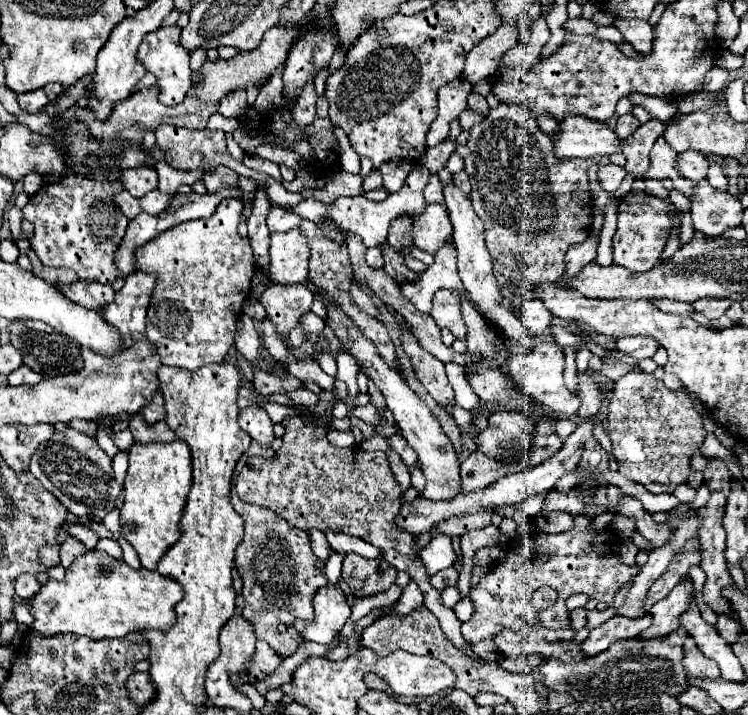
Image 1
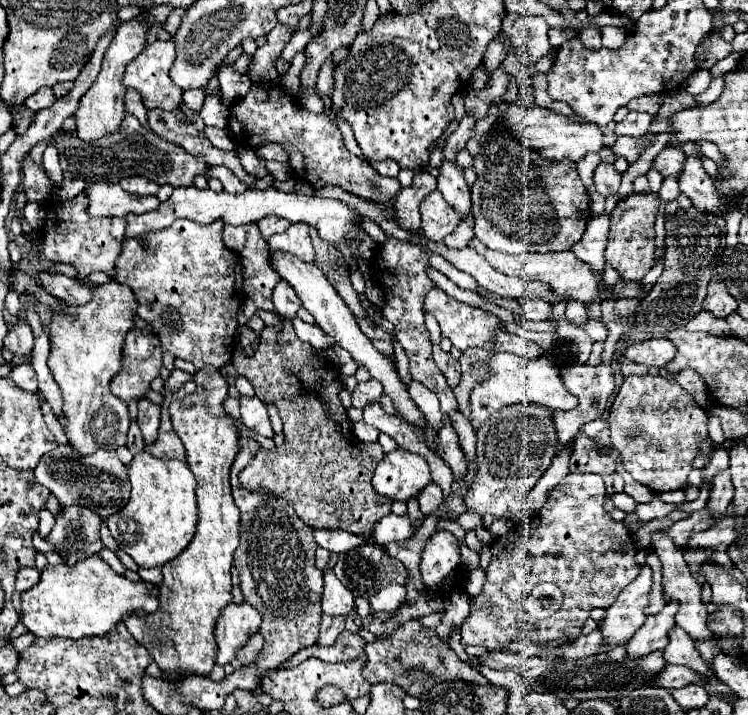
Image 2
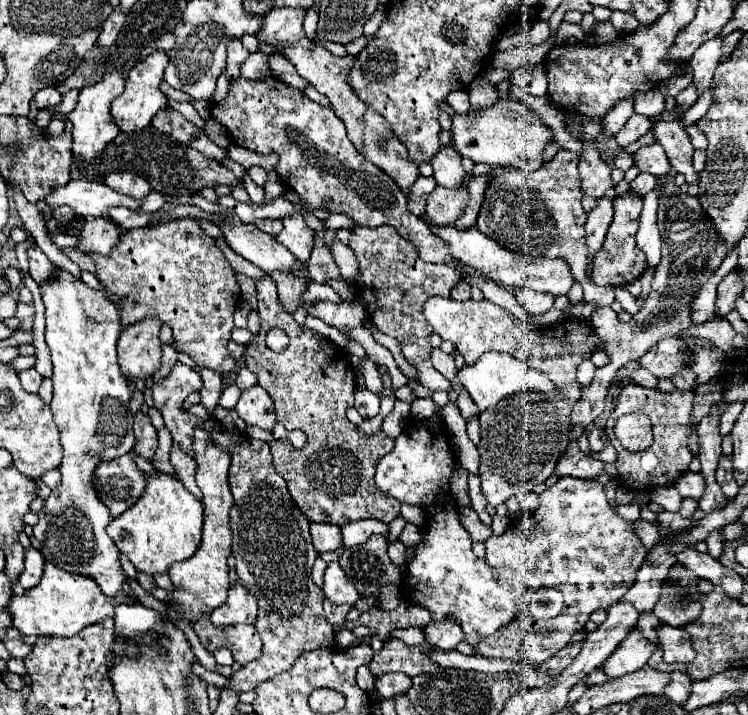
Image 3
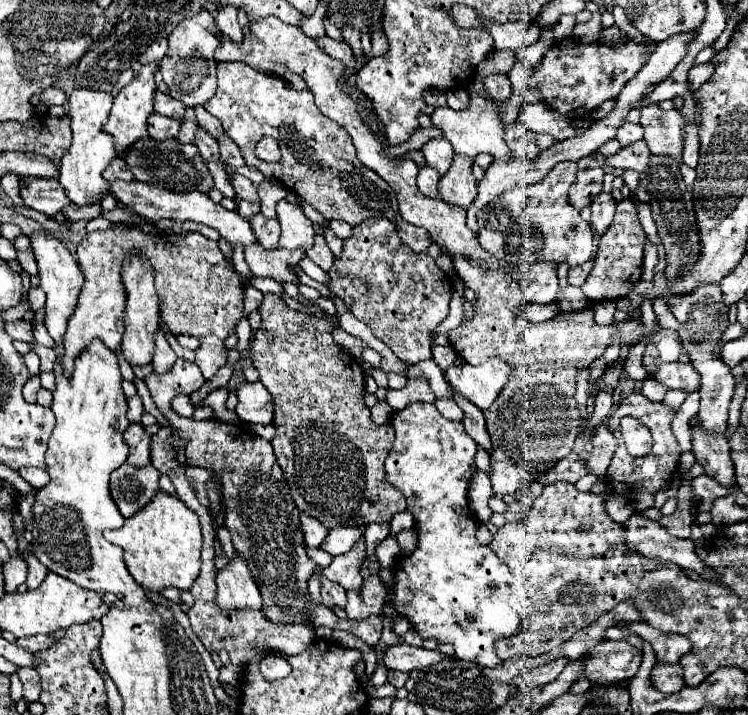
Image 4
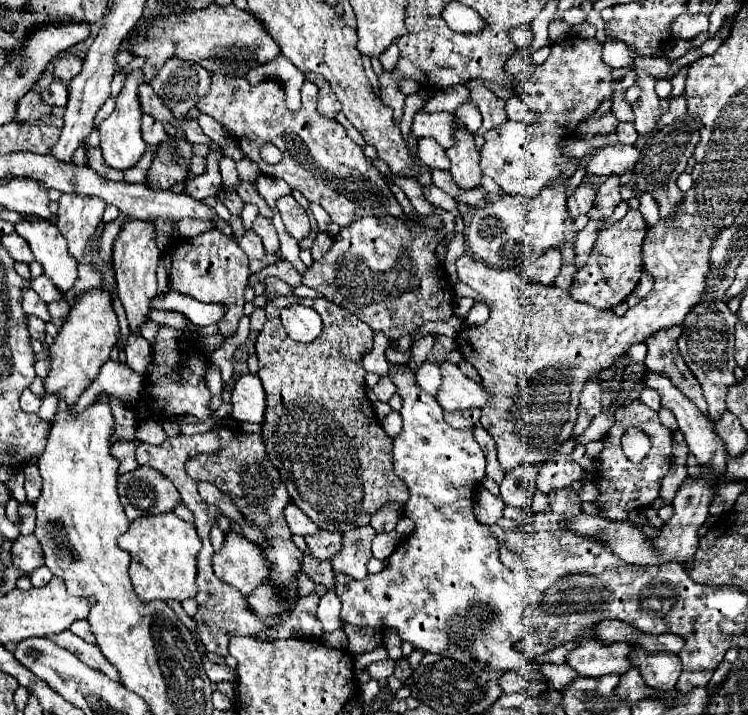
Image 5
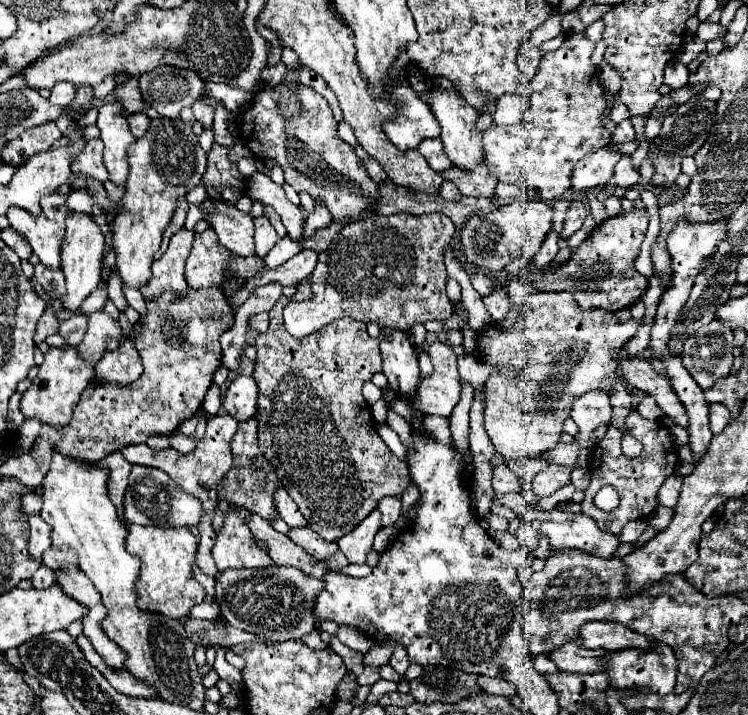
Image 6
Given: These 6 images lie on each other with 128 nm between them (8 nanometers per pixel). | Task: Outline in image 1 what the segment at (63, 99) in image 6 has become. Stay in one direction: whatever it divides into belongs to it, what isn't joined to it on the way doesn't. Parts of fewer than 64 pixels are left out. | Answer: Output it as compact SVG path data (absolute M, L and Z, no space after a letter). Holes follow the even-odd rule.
M36 90L36 92L28 92L28 94L20 94L16 96L18 104L28 110L28 112L40 112L40 108L44 108L50 100L46 98L44 90Z

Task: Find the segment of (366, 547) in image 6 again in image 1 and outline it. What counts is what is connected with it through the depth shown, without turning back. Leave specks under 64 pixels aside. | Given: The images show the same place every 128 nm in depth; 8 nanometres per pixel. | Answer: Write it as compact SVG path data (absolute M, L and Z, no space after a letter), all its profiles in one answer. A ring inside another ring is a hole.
M326 584L314 596L312 624L298 622L296 628L306 640L330 644L342 630L348 616L350 616L350 604L348 604L344 592L332 584Z

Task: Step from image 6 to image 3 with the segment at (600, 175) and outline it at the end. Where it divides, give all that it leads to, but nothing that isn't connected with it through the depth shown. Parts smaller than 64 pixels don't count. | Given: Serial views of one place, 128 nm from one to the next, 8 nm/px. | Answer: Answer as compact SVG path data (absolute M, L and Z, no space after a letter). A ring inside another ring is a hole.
M660 144L642 146L632 154L632 160L640 168L640 172L648 172L652 176L664 176L670 170L668 158L664 156L664 148L660 148Z

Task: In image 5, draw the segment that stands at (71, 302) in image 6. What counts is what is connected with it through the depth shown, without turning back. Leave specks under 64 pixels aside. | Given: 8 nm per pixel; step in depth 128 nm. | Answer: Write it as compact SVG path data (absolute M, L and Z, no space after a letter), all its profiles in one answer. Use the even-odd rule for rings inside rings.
M62 194L56 226L68 240L68 252L76 262L82 262L84 252L98 240L104 208L106 204L102 200Z

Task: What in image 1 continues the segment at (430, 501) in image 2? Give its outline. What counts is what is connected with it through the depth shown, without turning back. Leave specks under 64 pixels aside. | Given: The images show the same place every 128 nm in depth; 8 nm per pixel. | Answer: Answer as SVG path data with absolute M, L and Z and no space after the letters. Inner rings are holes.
M306 280L304 286L314 294L314 296L320 296L324 306L326 306L326 318L324 322L334 330L334 336L344 342L344 350L358 362L360 370L370 376L370 380L376 384L376 388L382 392L384 400L386 400L386 406L392 410L400 430L402 430L402 436L406 438L406 442L418 452L418 464L420 468L424 470L424 476L426 476L426 488L422 492L422 498L428 498L428 500L448 500L452 496L456 496L460 492L460 462L456 458L456 452L454 452L454 446L452 442L448 440L448 436L442 432L442 426L440 422L436 420L436 416L430 412L430 408L426 406L424 400L420 400L412 390L410 386L406 384L406 380L402 380L402 376L398 376L396 370L392 370L384 360L382 356L376 352L374 344L360 332L360 328L352 322L352 318L348 318L344 314L344 310L340 308L340 304L328 300L328 296L324 294L324 290L320 286L316 286L312 280Z

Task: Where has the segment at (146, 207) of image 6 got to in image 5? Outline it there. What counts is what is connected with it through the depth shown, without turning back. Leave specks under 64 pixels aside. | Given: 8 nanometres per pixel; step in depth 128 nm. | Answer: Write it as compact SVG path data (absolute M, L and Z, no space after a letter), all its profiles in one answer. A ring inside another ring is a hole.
M166 124L164 128L170 138L158 144L158 152L146 174L146 186L154 190L168 190L192 176L192 144L184 136L178 136L174 126ZM126 218L126 222L118 232L118 238L114 240L112 250L114 250L114 272L118 282L118 296L124 304L132 330L140 334L140 326L146 322L146 314L150 312L150 300L152 296L156 296L156 266L160 260L160 250L156 246L156 222Z

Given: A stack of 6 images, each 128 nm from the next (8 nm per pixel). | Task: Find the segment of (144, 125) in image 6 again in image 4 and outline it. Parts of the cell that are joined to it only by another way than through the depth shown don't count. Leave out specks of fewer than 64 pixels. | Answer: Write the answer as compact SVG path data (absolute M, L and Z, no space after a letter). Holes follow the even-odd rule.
M152 114L148 118L148 134L154 140L166 140L166 138L174 138L180 130L180 124L176 124L176 120L168 120L166 116L160 114Z

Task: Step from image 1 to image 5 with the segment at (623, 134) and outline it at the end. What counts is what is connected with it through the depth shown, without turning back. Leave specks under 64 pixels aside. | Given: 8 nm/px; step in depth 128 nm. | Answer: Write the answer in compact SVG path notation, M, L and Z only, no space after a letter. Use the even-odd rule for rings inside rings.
M620 122L618 128L616 128L616 136L618 136L618 140L620 140L622 144L634 144L636 138L638 138L638 132L636 132L634 124L630 124L630 122Z

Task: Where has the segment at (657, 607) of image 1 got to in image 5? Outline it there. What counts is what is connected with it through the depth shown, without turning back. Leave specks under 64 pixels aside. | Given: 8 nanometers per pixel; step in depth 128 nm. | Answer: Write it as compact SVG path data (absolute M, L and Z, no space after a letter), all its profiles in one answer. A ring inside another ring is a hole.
M582 638L574 650L566 654L566 664L580 676L600 678L604 674L624 674L630 668L628 654L632 647L617 642L610 646L600 646L598 640Z

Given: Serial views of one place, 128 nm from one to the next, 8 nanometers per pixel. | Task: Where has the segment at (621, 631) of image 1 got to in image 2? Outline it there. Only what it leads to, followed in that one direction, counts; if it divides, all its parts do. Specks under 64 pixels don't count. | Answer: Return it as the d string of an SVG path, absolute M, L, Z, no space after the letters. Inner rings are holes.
M594 630L586 636L578 636L568 648L566 652L560 656L560 660L580 660L580 658L586 658L586 656L592 656L600 650L600 644L602 644L602 636L600 636L600 630Z

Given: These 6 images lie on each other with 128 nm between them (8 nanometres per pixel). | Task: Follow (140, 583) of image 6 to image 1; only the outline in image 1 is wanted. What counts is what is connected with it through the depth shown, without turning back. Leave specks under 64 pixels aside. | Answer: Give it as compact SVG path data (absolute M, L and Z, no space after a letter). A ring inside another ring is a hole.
M182 440L172 444L134 444L130 468L124 480L124 506L120 508L120 528L124 540L132 544L140 562L148 570L156 570L158 560L180 538L180 520L186 498L192 488L190 452Z

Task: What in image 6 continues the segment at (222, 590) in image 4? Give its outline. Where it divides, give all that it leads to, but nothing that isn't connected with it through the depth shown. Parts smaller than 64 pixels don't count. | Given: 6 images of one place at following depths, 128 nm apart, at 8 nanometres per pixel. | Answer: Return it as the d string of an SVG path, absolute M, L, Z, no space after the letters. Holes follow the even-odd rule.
M230 506L224 514L224 524L216 532L212 556L218 570L228 568L266 568L272 558L260 548L252 548L252 532L248 528L252 512L240 506Z

